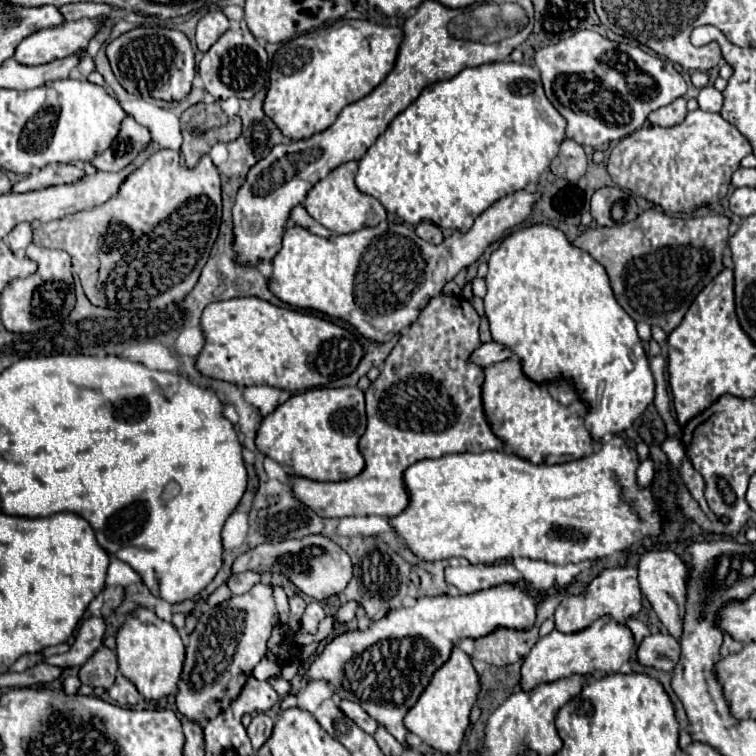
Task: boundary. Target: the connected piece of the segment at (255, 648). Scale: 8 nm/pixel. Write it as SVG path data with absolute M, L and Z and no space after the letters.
M259 582L251 592L233 596L215 608L205 608L197 620L199 624L189 636L187 658L179 680L177 710L189 720L205 724L235 700L253 668L267 654L267 642L279 624L273 588Z

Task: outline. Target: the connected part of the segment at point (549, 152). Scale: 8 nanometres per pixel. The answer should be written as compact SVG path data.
M513 60L465 68L451 80L427 86L421 96L401 112L377 142L359 160L357 188L377 198L387 212L395 212L409 224L431 220L439 228L467 232L475 218L495 200L527 188L543 174L565 138L565 120L543 92L539 70Z

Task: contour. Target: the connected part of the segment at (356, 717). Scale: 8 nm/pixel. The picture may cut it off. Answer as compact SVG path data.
M341 700L341 702L339 702L339 708L341 708L361 730L365 730L367 734L375 734L375 730L377 730L379 724L377 724L359 704L349 702L349 700Z

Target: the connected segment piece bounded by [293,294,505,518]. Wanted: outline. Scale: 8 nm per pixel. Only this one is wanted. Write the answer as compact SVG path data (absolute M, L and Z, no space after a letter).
M443 294L429 300L419 318L401 332L401 340L391 350L385 366L375 382L365 392L367 398L367 432L359 442L367 468L343 482L315 482L307 478L295 478L293 492L313 512L327 518L343 516L399 516L409 506L409 490L403 480L403 472L425 458L441 458L453 452L487 452L503 450L505 444L495 436L485 410L483 410L483 382L485 372L471 362L471 354L481 346L479 340L479 314L465 298L447 298Z

